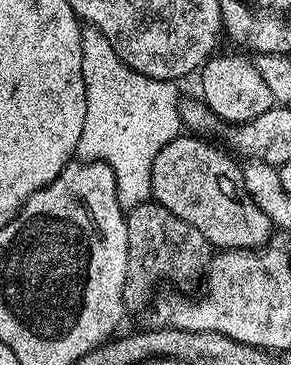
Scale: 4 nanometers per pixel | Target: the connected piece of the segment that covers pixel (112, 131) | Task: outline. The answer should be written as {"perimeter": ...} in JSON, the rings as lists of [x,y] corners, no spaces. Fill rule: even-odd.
{"perimeter":[[[92,26],[82,30],[82,77],[86,86],[86,114],[78,139],[76,157],[82,161],[106,163],[114,171],[116,198],[121,209],[127,211],[151,200],[154,158],[162,147],[166,147],[181,134],[179,86],[173,81],[158,80],[142,75],[118,58],[104,35]]]}

